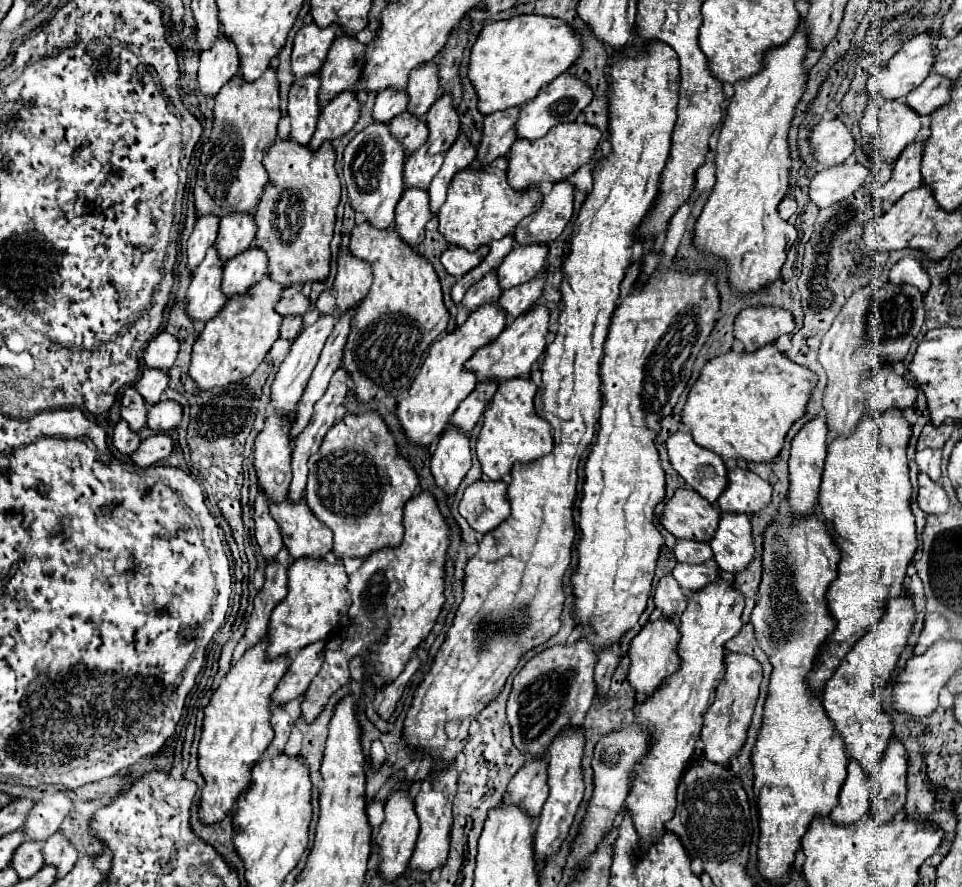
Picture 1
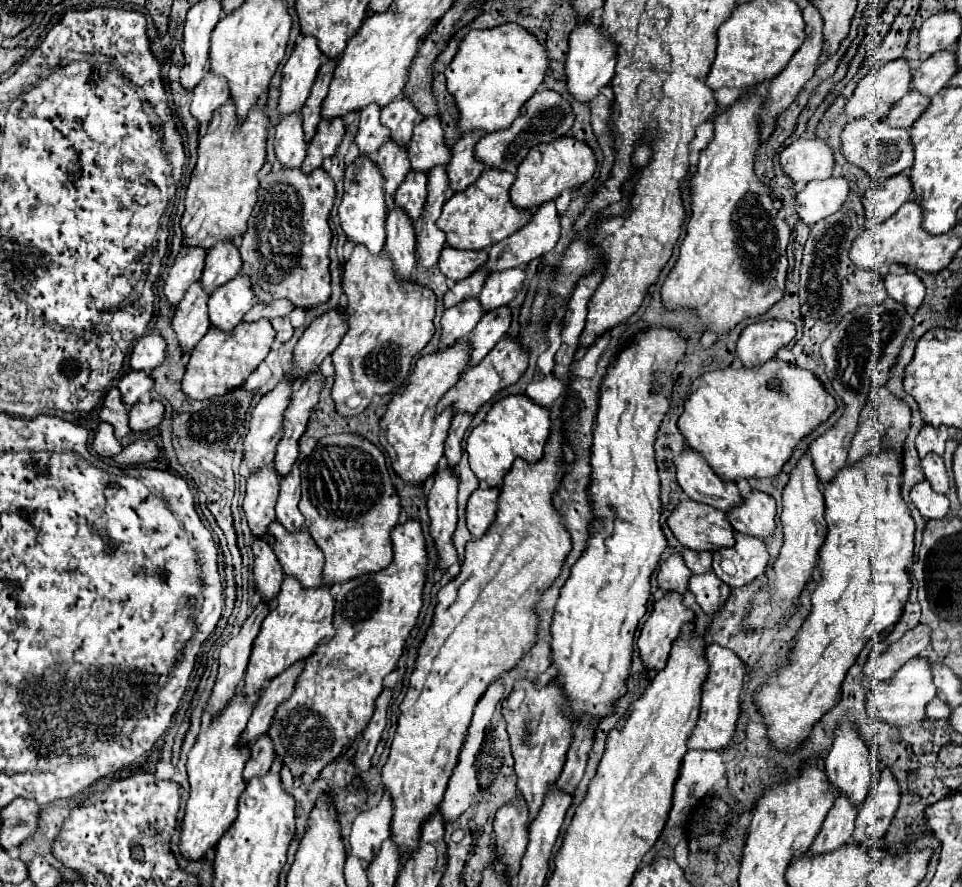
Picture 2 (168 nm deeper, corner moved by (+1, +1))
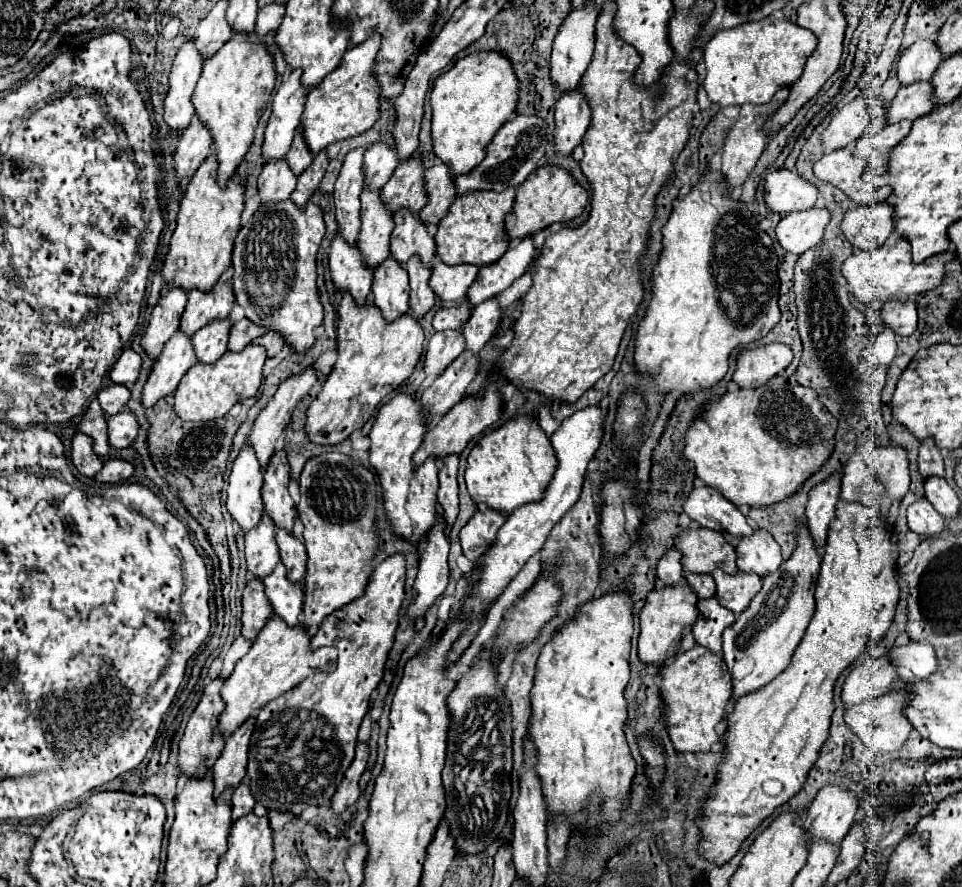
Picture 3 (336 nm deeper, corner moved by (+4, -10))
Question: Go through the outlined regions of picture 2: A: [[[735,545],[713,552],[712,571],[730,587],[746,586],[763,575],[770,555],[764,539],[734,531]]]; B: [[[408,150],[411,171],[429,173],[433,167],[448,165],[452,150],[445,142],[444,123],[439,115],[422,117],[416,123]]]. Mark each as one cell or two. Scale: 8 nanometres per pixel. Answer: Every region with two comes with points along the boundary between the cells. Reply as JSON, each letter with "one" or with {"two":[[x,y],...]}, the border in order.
{"A":"one","B":"one"}

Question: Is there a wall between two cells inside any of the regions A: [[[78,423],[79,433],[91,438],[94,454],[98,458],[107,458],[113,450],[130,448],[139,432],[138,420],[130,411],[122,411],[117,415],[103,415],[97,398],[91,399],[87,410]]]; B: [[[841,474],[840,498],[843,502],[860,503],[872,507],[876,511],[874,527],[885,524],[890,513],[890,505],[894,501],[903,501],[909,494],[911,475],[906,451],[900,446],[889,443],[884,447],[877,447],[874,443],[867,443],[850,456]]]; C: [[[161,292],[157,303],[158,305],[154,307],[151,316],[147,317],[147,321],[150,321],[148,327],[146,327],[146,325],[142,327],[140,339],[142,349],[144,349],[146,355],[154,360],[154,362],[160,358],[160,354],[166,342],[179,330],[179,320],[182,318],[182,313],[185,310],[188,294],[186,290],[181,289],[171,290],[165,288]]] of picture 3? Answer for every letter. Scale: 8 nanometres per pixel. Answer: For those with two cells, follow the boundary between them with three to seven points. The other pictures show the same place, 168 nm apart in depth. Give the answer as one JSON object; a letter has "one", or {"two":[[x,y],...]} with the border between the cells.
{"A":{"two":[[107,417],[106,438],[112,450]]},"B":"one","C":"one"}

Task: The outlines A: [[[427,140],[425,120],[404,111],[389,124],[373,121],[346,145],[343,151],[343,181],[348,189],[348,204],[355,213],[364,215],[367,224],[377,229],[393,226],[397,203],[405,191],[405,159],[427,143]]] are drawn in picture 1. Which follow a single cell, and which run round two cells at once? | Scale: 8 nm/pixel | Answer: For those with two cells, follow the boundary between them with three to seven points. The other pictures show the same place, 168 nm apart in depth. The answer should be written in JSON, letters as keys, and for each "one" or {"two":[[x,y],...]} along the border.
{"A":{"two":[[389,124],[389,131],[400,142],[406,158]]}}

